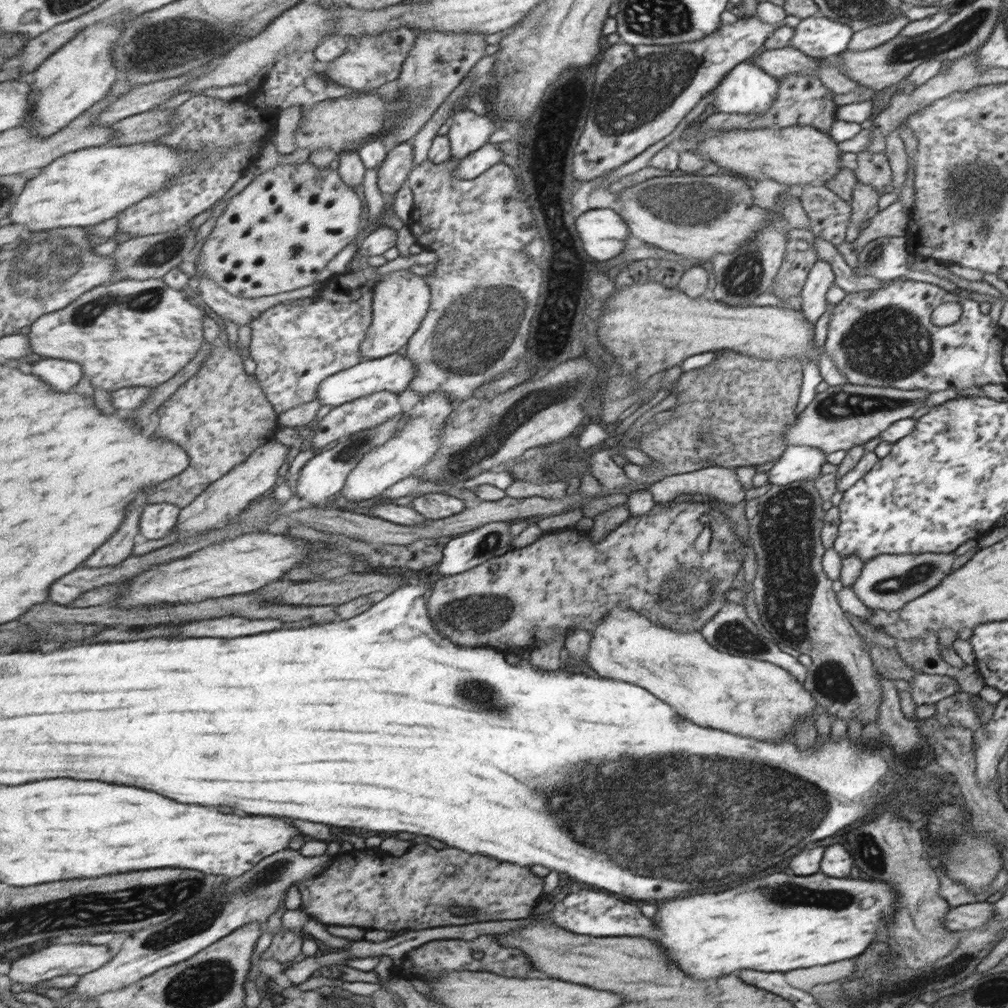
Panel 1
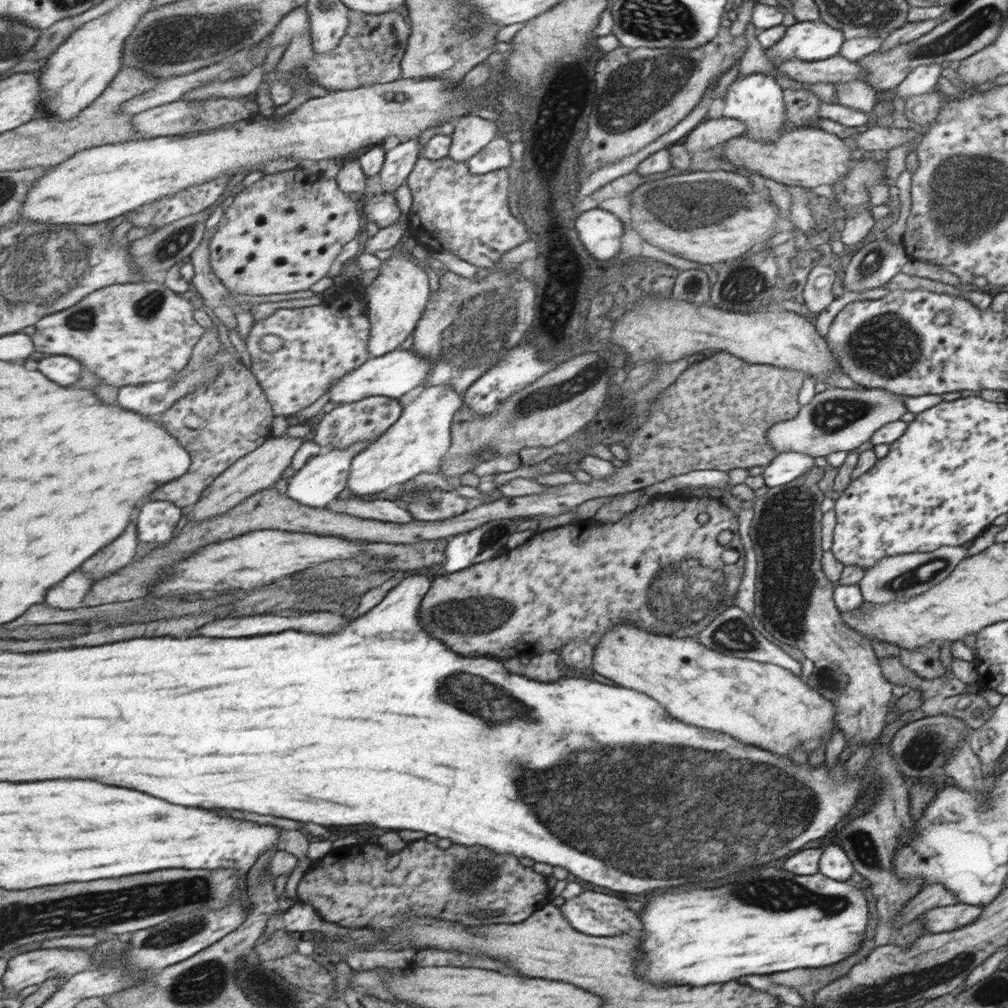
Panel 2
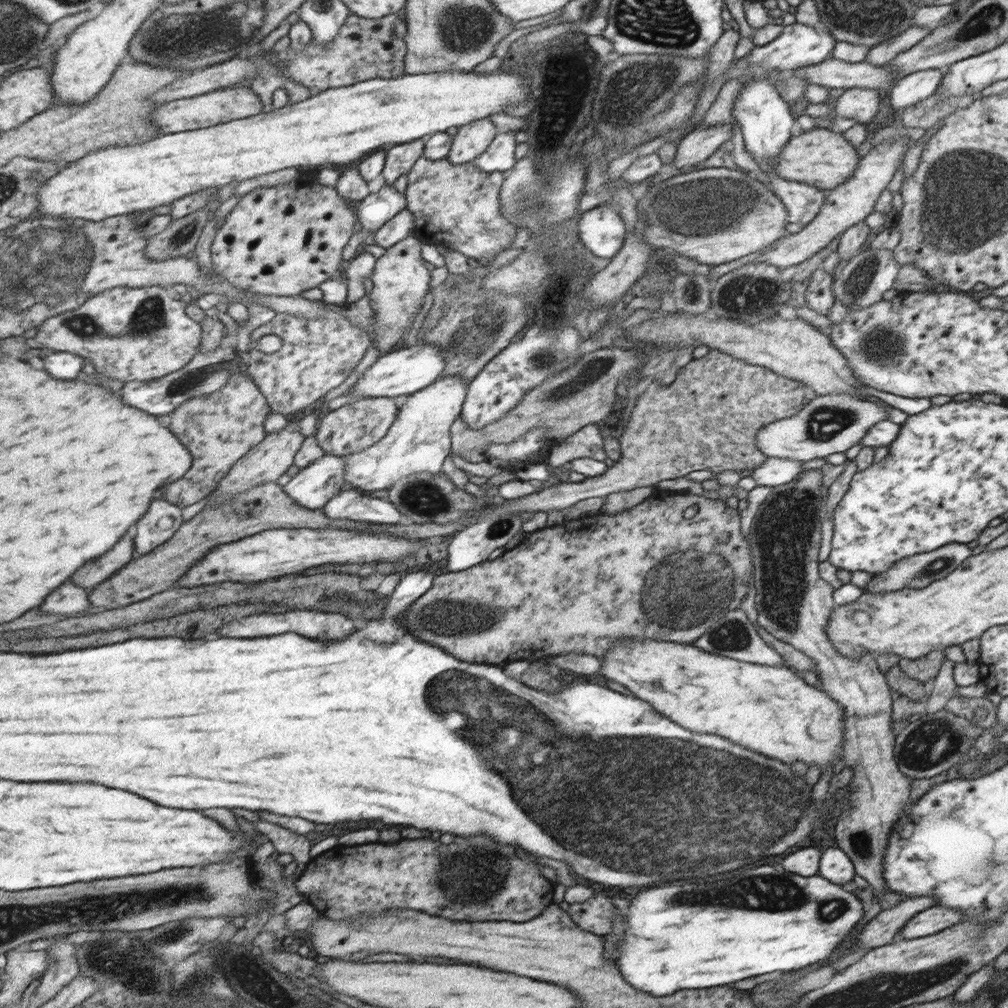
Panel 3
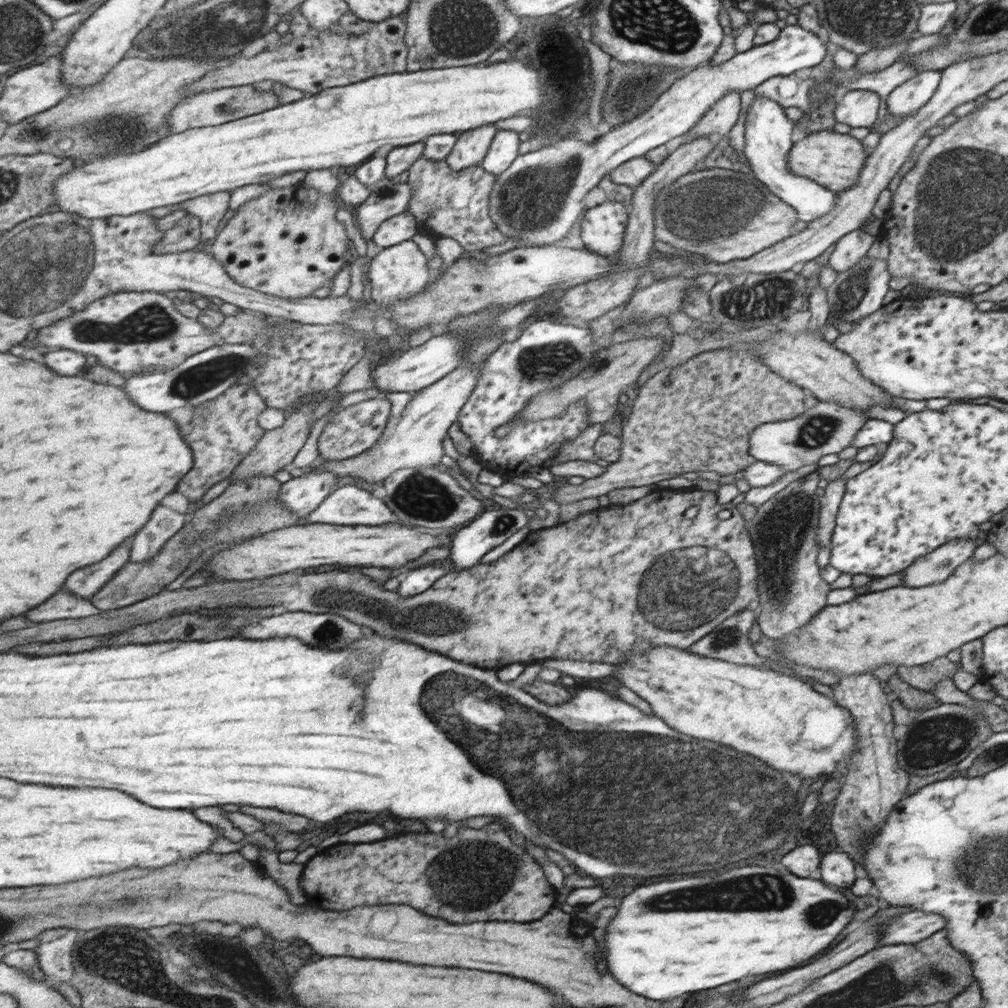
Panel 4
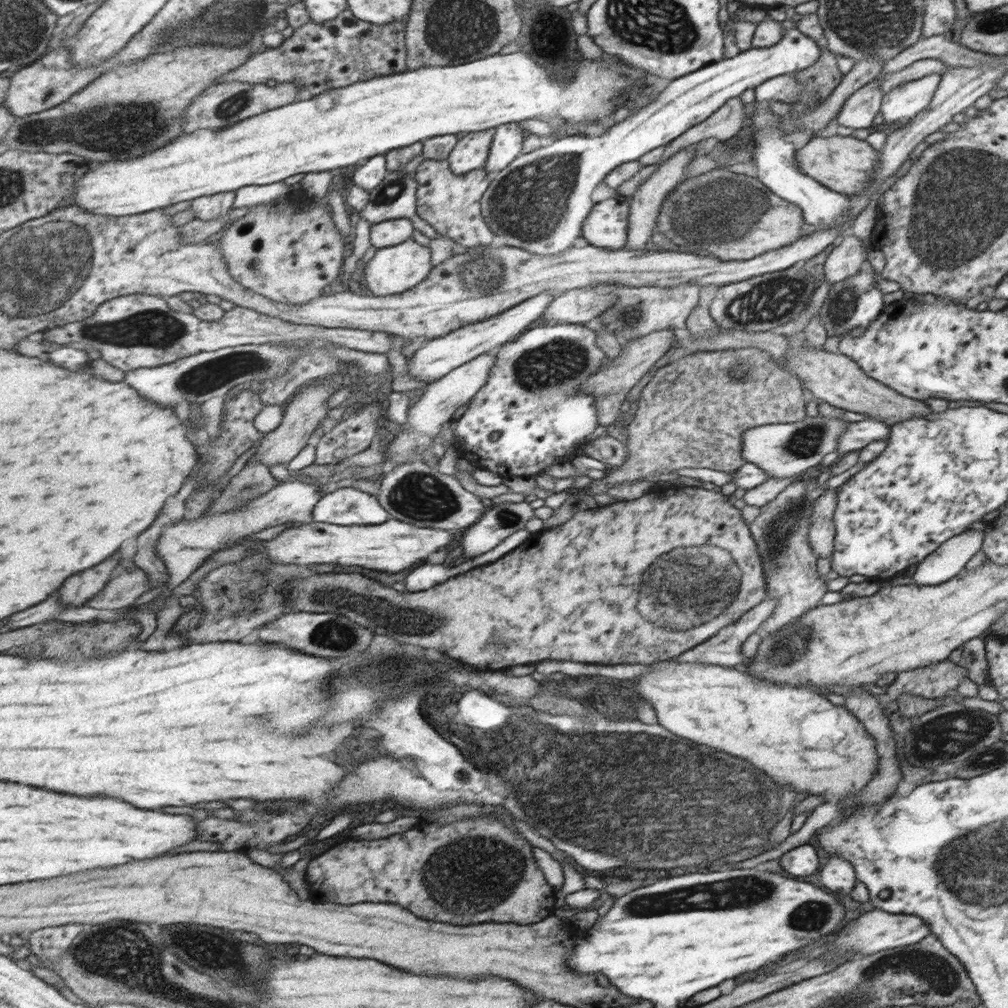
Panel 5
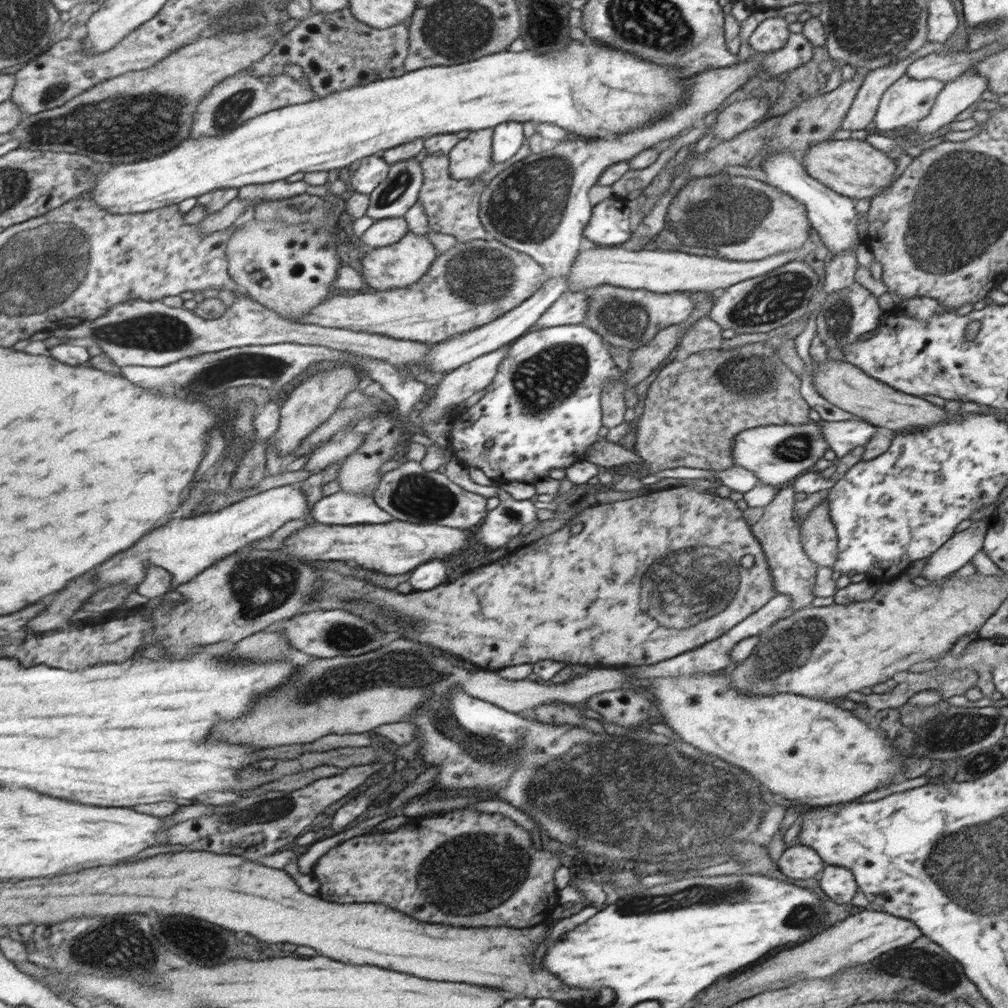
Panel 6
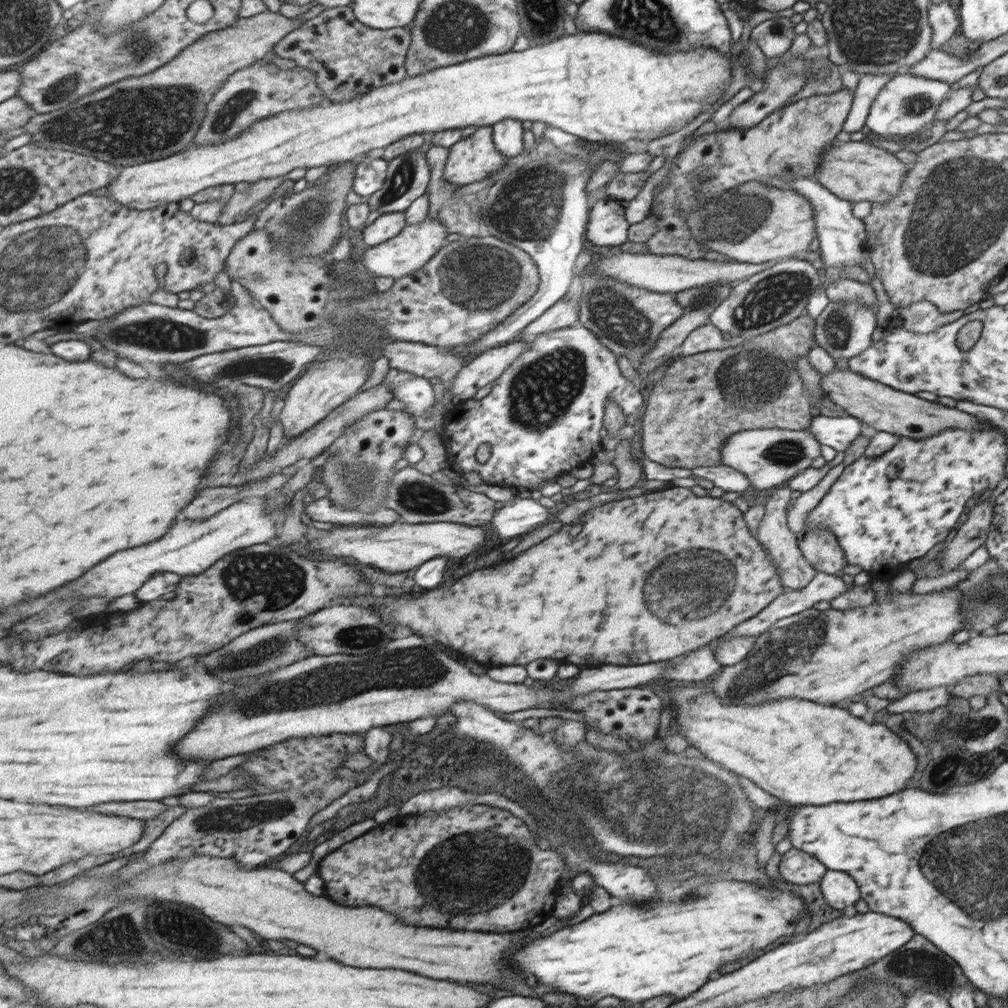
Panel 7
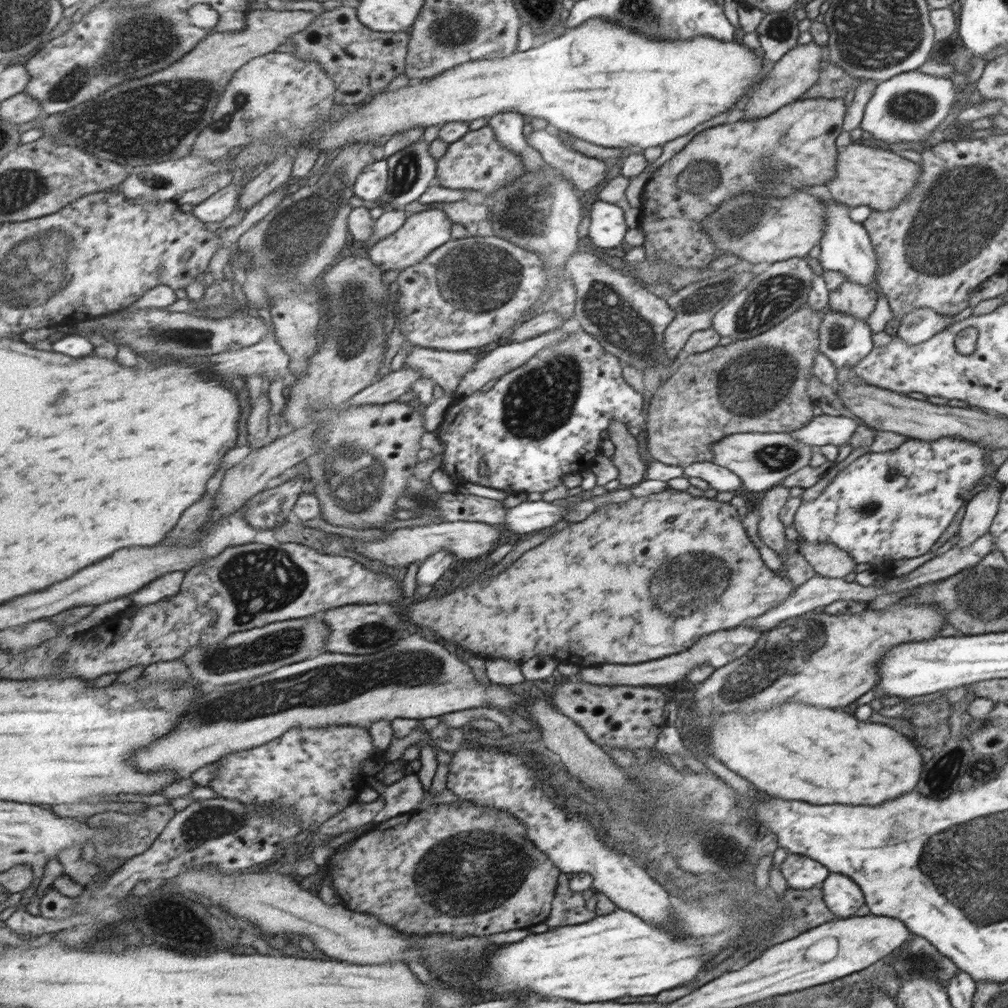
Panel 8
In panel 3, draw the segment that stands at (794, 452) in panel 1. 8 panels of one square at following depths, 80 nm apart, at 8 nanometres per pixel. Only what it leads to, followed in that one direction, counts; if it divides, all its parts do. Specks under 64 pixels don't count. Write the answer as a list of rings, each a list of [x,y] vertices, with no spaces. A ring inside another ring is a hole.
[[[766,458],[752,469],[750,476],[757,486],[784,485],[799,476],[802,463],[788,458]]]

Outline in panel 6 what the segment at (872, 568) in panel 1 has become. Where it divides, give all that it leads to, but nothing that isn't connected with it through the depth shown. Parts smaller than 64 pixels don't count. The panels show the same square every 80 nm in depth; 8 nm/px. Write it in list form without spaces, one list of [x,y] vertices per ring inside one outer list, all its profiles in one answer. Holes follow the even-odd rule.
[[[988,518],[971,521],[961,531],[957,531],[943,546],[930,554],[923,567],[921,576],[927,580],[941,580],[959,570],[963,564],[969,562],[981,548],[984,542]]]

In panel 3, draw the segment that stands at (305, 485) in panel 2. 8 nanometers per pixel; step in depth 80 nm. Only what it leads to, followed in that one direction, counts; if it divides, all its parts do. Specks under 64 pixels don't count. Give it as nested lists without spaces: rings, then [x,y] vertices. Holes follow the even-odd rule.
[[[323,454],[307,467],[297,470],[284,491],[297,504],[319,510],[343,490],[345,481],[345,458]]]

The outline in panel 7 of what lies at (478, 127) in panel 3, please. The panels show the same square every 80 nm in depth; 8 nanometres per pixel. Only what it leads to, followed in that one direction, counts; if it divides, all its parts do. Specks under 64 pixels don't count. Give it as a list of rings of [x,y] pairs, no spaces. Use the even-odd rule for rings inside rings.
[[[483,126],[450,149],[445,176],[449,183],[462,187],[485,180],[505,162],[506,159],[493,146],[492,128]]]

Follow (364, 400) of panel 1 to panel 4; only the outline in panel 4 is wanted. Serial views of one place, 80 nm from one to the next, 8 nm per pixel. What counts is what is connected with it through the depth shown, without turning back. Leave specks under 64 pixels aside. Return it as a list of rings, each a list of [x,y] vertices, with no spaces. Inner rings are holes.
[[[376,397],[332,413],[317,438],[318,461],[345,460],[345,458],[353,458],[365,453],[385,432],[391,409],[389,400]]]

